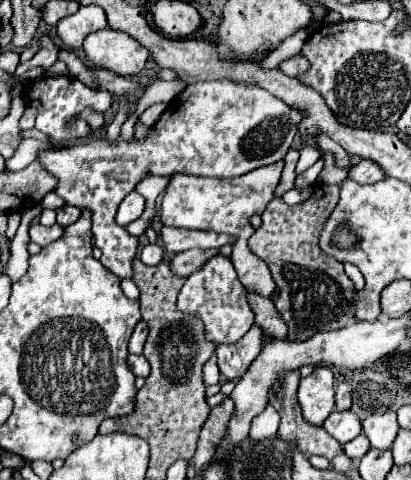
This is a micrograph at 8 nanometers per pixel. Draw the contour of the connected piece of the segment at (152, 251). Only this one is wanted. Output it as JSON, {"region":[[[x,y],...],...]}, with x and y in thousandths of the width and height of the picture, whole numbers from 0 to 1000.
{"region":[[[358,508],[343,529],[338,529],[338,542],[358,554],[377,554],[397,542],[397,517],[387,508]]]}

